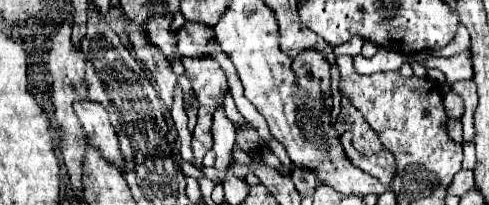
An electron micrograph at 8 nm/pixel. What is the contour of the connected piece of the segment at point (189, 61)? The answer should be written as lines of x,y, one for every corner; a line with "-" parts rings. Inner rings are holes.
183,57
183,65
199,101
199,117
193,131
191,149
195,165
201,167
203,155
213,145
209,133
213,111
219,105
223,105
223,95
229,89
229,85
225,73
213,57

